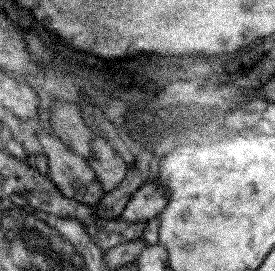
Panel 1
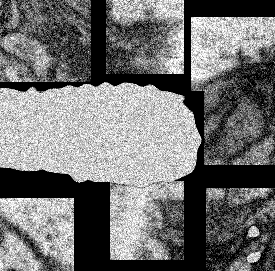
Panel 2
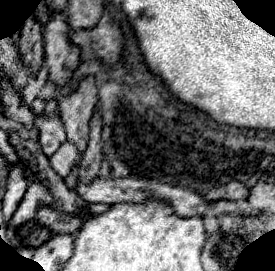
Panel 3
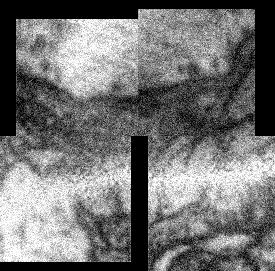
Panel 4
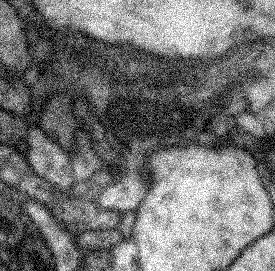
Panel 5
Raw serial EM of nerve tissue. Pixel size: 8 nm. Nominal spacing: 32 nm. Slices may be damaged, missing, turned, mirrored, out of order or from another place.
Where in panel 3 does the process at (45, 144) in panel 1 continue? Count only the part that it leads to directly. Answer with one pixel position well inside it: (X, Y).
(48, 122)

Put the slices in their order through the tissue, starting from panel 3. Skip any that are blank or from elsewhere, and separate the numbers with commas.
3, 4, 2, 5, 1

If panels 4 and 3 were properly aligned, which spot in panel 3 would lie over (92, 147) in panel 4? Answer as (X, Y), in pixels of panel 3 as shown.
(149, 167)

